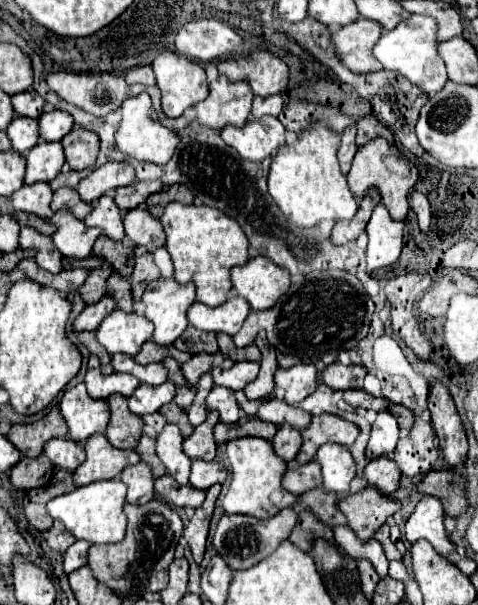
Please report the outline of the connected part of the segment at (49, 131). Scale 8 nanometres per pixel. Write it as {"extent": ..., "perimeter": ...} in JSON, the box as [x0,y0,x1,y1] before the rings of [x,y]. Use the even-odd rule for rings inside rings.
{"extent":[38,111,74,141],"perimeter":[[[50,111],[50,113],[42,113],[38,119],[38,127],[40,127],[40,141],[62,141],[62,137],[66,133],[72,131],[74,121],[72,115],[66,111]]]}

